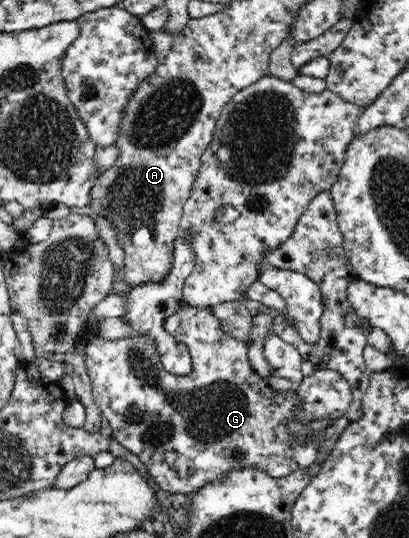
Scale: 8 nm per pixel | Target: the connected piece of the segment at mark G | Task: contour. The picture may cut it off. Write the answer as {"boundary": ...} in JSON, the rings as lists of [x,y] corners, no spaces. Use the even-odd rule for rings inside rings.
{"boundary":[[[183,304],[181,309],[173,316],[169,316],[165,323],[169,333],[172,333],[173,337],[177,337],[177,340],[183,341],[192,354],[192,366],[193,373],[189,373],[188,376],[179,376],[169,374],[162,368],[161,360],[158,359],[157,351],[154,351],[153,343],[150,343],[150,339],[144,339],[144,337],[132,336],[123,339],[107,340],[101,338],[101,336],[90,337],[84,345],[84,358],[86,369],[89,373],[89,378],[92,379],[92,394],[94,400],[102,411],[103,417],[109,421],[109,425],[112,429],[113,437],[123,445],[137,455],[148,469],[149,475],[153,478],[155,483],[169,493],[184,493],[192,494],[195,490],[201,489],[202,486],[209,482],[215,481],[225,475],[226,472],[232,472],[236,469],[253,468],[257,467],[258,471],[265,472],[265,475],[273,478],[287,477],[290,473],[295,471],[304,471],[305,468],[309,468],[312,463],[315,463],[317,459],[319,432],[314,436],[311,434],[308,440],[299,442],[299,440],[291,440],[291,434],[289,434],[290,428],[287,428],[287,423],[291,423],[292,417],[290,417],[290,411],[294,408],[294,405],[298,402],[294,397],[294,388],[288,391],[276,391],[273,387],[269,386],[267,379],[261,378],[252,368],[248,360],[248,346],[245,343],[233,338],[231,334],[223,332],[223,328],[220,326],[221,320],[212,312],[211,308],[196,308],[189,304]],[[174,456],[185,457],[185,461],[189,463],[189,467],[195,471],[193,475],[179,475],[173,467],[172,459]]]}

